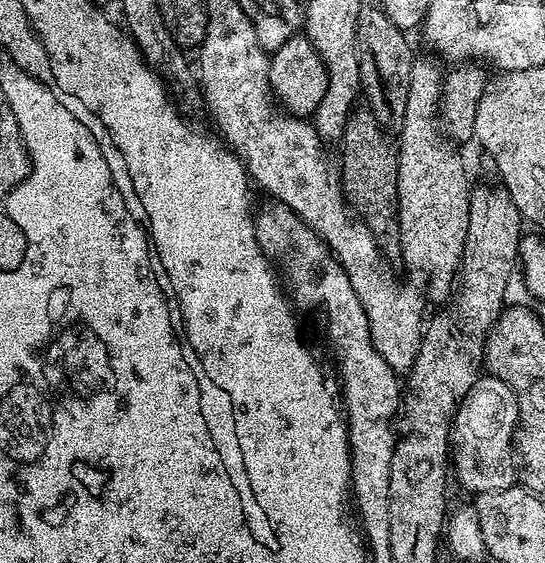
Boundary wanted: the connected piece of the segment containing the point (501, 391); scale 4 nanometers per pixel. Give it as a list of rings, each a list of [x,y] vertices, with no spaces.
[[[492,374],[482,375],[471,386],[469,393],[461,399],[455,413],[455,478],[472,494],[507,490],[519,480],[519,468],[515,463],[515,433],[521,411],[517,395],[509,384],[504,384]]]

